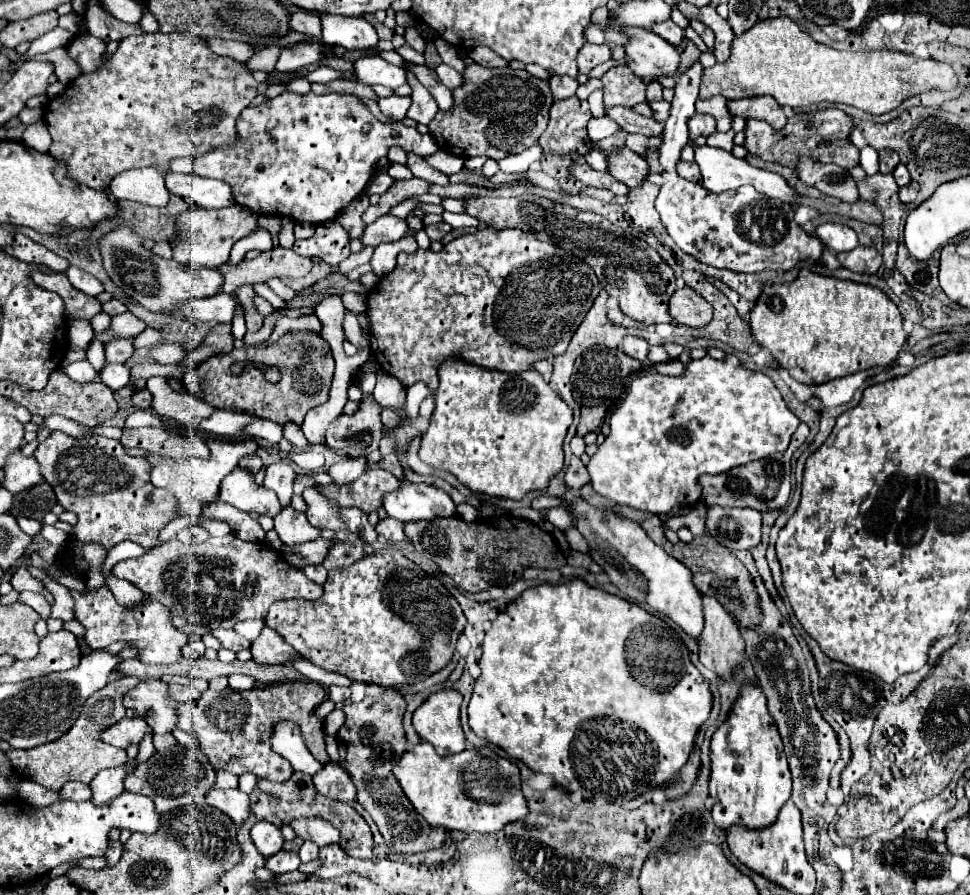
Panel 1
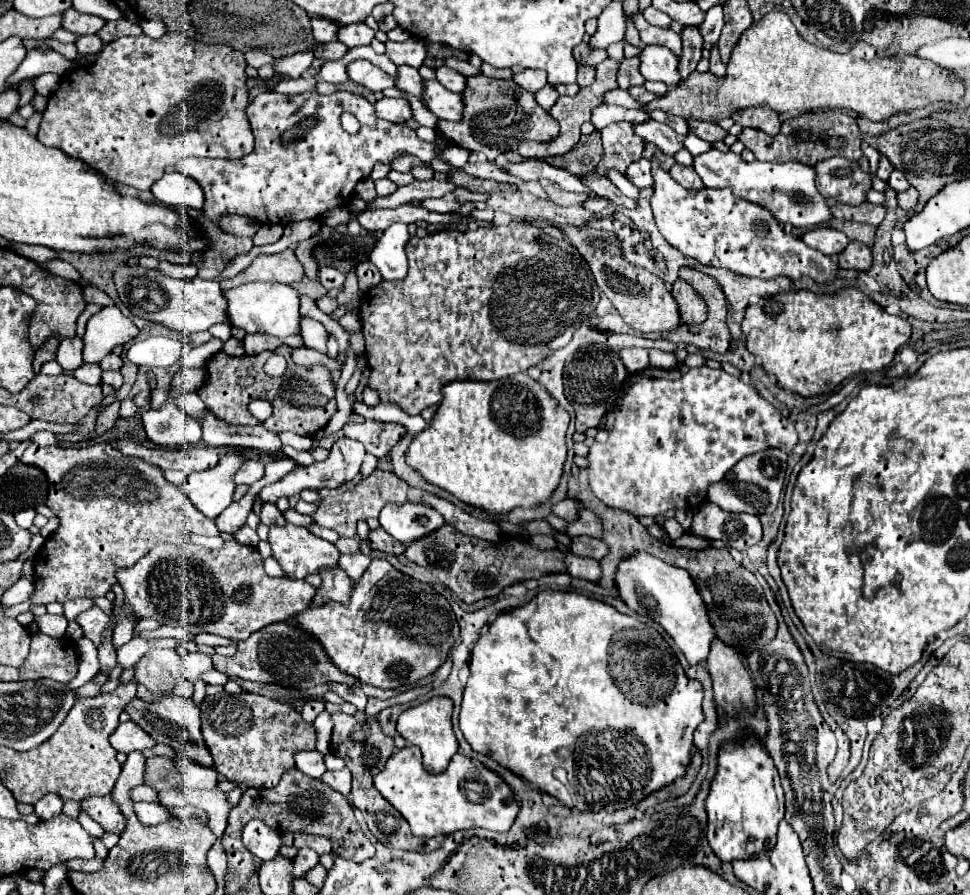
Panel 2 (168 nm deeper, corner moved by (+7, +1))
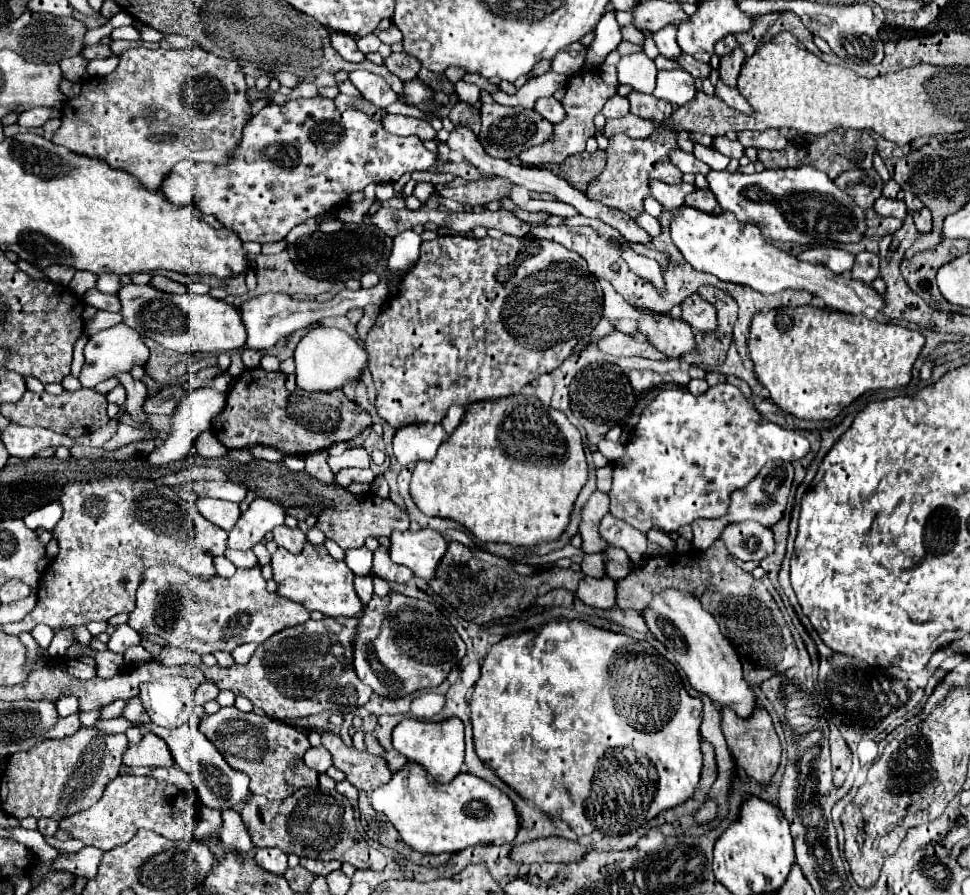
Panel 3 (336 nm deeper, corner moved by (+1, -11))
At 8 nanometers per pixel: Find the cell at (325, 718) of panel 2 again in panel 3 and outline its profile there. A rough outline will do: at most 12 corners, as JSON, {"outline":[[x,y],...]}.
{"outline":[[309,748],[303,756],[305,766],[325,772],[331,754],[323,748]]}

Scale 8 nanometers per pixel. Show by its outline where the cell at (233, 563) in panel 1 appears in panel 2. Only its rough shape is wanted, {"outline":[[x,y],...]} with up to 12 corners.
{"outline":[[159,544],[119,568],[129,614],[235,642],[305,610],[259,550]]}

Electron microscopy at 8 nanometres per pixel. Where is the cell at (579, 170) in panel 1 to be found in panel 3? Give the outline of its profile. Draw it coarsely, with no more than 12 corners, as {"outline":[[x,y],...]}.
{"outline":[[641,214],[635,220],[651,236],[661,234],[661,224],[649,214]]}

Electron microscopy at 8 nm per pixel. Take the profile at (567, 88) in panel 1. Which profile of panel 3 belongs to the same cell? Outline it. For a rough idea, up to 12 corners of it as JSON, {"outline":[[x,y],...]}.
{"outline":[[553,96],[539,98],[537,110],[551,124],[565,118],[565,108]]}

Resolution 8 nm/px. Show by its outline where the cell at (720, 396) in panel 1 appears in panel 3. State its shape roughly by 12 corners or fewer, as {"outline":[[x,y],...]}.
{"outline":[[737,386],[663,390],[613,462],[641,532],[721,518],[805,436]]}

